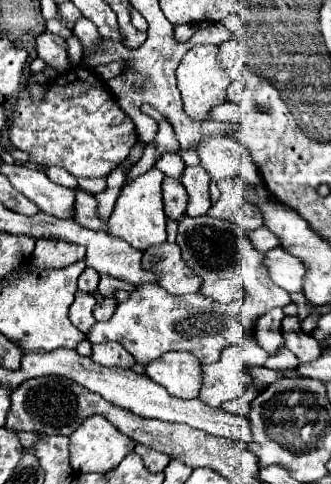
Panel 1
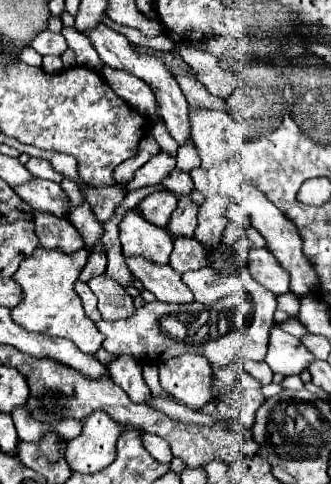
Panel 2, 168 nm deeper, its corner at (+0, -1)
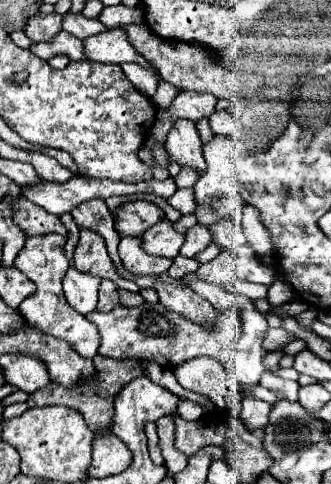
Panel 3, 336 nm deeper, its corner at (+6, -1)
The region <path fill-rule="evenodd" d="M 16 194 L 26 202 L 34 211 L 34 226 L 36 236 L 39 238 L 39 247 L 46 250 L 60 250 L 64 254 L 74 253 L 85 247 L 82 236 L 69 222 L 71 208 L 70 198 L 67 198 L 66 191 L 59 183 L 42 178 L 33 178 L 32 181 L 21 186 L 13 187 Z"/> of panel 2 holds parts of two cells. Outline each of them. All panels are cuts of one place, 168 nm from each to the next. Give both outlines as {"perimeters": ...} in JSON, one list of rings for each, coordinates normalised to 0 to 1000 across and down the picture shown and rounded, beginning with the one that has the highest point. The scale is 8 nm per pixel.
{"perimeters":[[[[100,368],[79,380],[39,386],[39,393],[100,434],[160,442],[169,450],[208,452],[221,426],[178,378]]],[[[100,436],[118,510],[139,517],[181,517],[193,525],[215,525],[257,510],[248,488],[208,452],[169,450],[142,438]]]]}

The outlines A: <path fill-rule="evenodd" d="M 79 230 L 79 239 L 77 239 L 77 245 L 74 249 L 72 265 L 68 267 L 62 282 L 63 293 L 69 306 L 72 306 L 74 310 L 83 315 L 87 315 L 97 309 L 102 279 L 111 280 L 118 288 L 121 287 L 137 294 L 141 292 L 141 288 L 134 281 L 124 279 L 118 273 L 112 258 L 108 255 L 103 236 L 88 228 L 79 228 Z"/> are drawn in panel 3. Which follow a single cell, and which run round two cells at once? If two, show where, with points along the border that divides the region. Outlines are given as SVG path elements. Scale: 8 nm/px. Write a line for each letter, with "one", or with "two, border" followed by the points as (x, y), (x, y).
A: two, border (72, 264), (81, 271), (94, 274), (101, 279)

